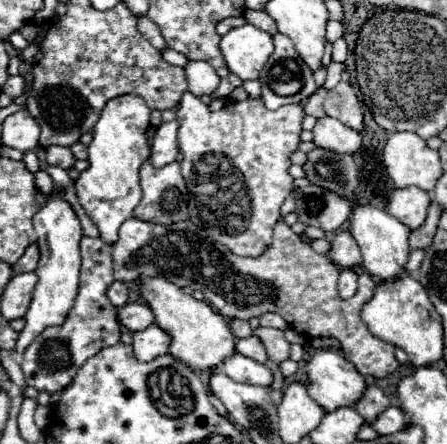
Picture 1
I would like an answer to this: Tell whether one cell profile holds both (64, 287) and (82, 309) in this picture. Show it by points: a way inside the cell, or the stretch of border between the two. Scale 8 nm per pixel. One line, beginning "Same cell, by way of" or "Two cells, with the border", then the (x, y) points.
Two cells, with the border (20, 355), (45, 328), (63, 324), (67, 314), (71, 311), (80, 284), (82, 262), (80, 241), (84, 236)

